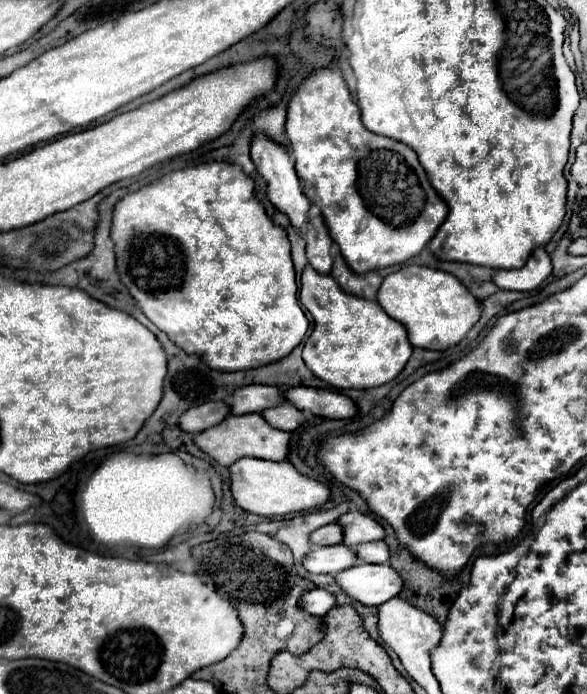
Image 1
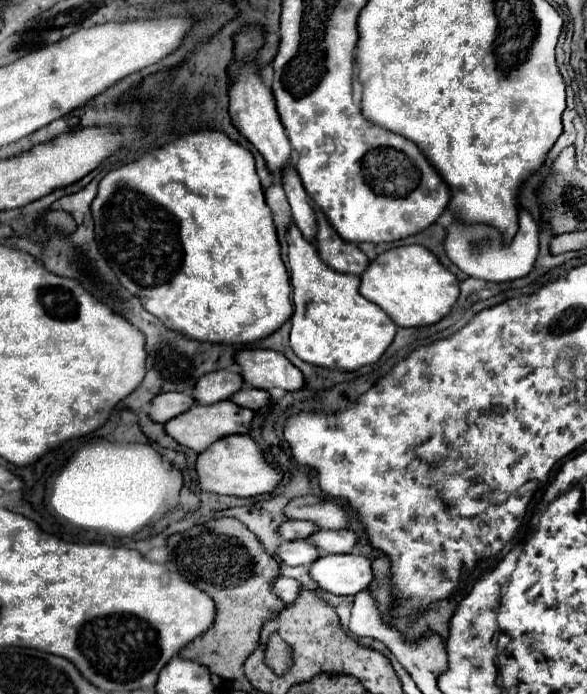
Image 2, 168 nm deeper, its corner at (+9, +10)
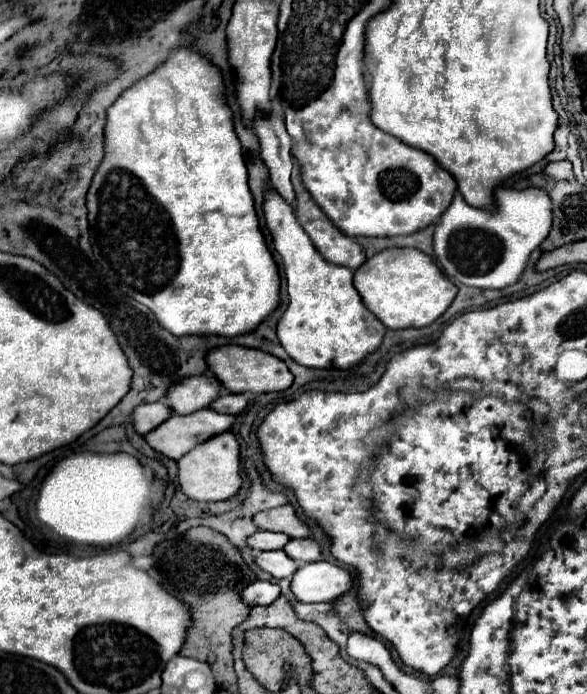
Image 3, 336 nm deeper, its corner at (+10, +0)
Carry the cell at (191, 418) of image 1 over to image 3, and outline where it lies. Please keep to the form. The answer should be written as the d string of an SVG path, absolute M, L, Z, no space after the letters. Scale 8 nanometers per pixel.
M148 403L134 409L134 429L140 435L146 435L154 431L158 425L162 425L170 417L172 409L166 403Z

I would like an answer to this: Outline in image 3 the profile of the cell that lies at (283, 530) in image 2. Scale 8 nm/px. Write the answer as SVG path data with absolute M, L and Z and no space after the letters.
M256 531L250 535L248 543L256 551L268 551L268 549L282 549L290 541L288 535L284 533L272 533L272 531Z

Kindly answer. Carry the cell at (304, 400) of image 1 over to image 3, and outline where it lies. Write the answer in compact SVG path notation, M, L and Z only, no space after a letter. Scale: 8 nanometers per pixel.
M224 345L224 347L216 347L214 351L210 351L210 355L206 355L206 361L210 363L210 371L232 393L286 391L294 381L292 373L288 371L288 367L282 359L278 359L270 353L264 353L264 351L258 351L258 349L248 349L248 347L240 347L240 345Z

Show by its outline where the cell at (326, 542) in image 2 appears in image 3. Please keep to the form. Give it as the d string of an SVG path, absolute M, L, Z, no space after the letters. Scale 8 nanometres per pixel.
M290 539L290 543L286 543L284 551L298 563L312 563L312 561L322 559L322 547L314 539Z

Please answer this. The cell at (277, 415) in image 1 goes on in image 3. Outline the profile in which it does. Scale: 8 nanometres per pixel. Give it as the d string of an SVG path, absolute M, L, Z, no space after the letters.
M224 393L210 405L210 409L214 411L230 413L230 415L240 415L244 413L246 407L248 407L248 399L244 395L234 395L234 393Z

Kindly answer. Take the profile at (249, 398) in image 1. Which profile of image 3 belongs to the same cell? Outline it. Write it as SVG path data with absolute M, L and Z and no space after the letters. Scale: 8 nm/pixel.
M198 375L194 379L184 379L166 395L168 405L178 415L190 415L194 411L210 407L210 403L220 395L222 383L210 375Z

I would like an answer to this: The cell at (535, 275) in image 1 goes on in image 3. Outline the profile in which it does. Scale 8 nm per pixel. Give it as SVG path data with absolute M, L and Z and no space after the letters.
M498 187L496 209L482 211L470 207L460 193L440 217L434 233L434 253L450 279L478 289L504 289L514 285L530 259L530 253L546 239L552 227L552 203L546 191L534 187L514 191Z

